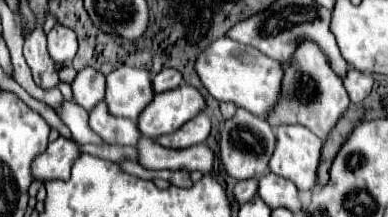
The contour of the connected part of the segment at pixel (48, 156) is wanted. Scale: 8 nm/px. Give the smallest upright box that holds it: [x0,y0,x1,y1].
[32,138,80,182]

